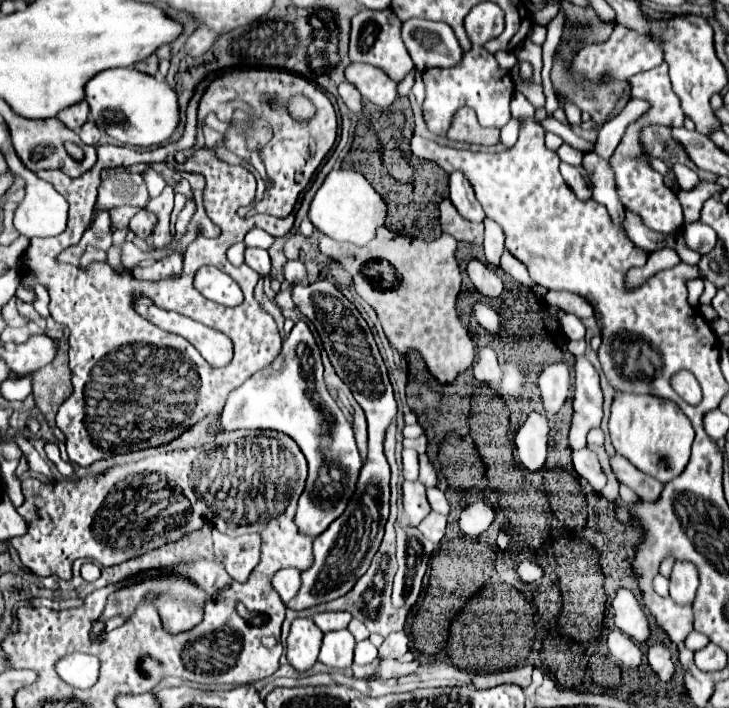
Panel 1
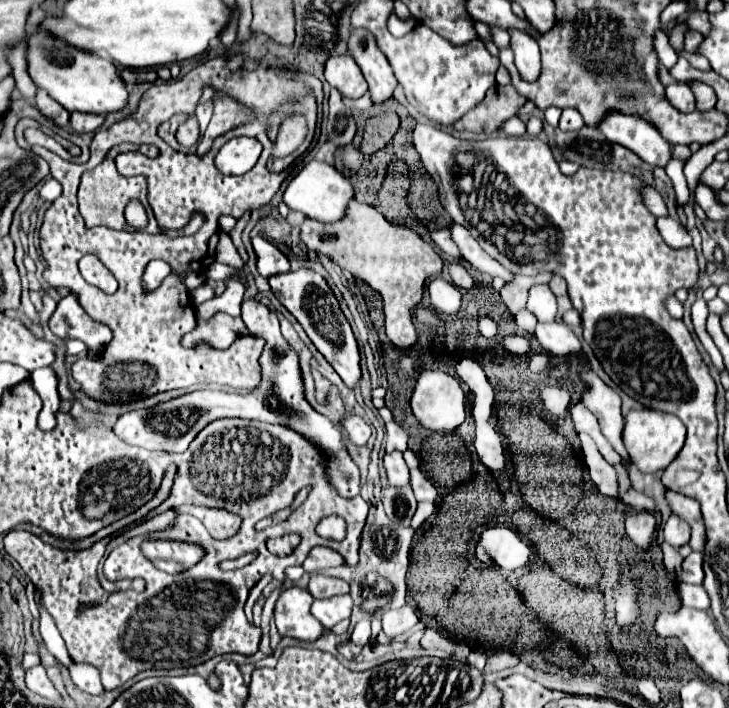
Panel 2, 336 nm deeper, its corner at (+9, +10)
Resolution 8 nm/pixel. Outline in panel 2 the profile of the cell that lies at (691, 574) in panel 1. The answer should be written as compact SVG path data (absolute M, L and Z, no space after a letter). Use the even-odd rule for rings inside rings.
M671 514L671 518L667 520L663 532L665 532L665 542L669 542L671 546L679 548L679 546L689 542L691 528L689 528L689 524L683 518L679 518L677 514Z

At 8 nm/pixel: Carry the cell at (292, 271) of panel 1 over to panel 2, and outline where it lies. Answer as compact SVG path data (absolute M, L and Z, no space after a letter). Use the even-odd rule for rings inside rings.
M253 236L251 238L253 250L257 254L257 272L265 278L281 272L289 272L289 260L287 256L275 248L271 242L267 242L263 236Z

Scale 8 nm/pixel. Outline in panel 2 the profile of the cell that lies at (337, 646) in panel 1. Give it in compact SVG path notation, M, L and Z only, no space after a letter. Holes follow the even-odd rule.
M339 594L339 596L315 600L311 612L323 624L325 630L331 630L337 622L351 616L351 608L353 608L351 594Z

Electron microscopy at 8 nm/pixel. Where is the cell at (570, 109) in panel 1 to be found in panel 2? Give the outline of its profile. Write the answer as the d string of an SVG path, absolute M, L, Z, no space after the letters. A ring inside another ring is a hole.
M509 28L507 32L511 36L511 50L515 52L515 66L521 74L521 78L534 82L541 71L541 55L537 42L531 40L527 34L523 34L521 30Z

